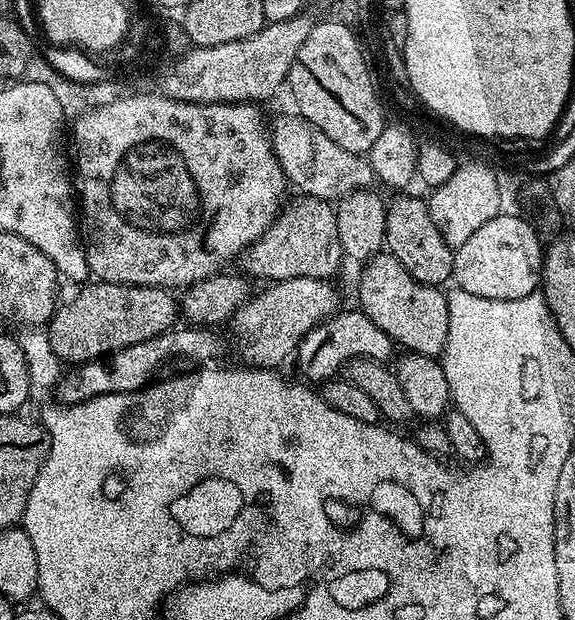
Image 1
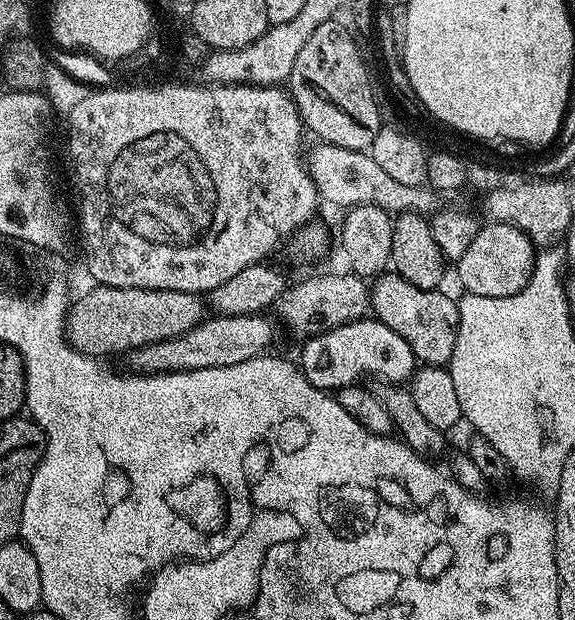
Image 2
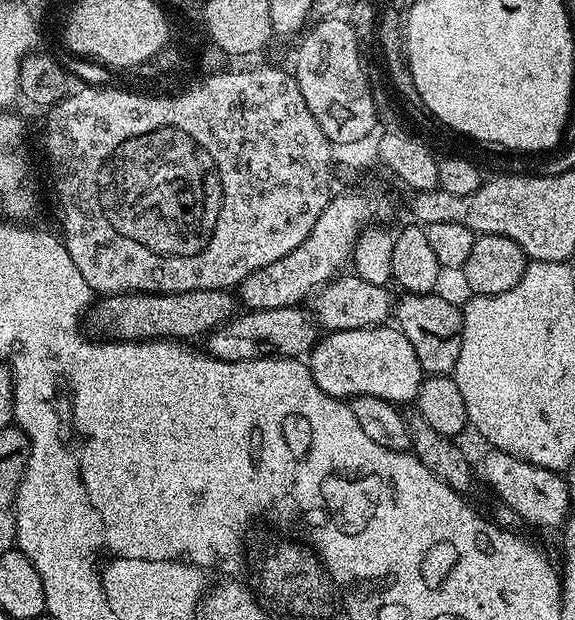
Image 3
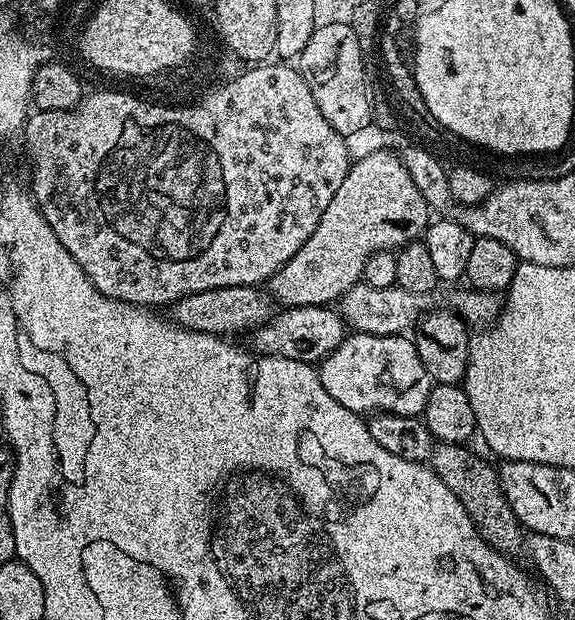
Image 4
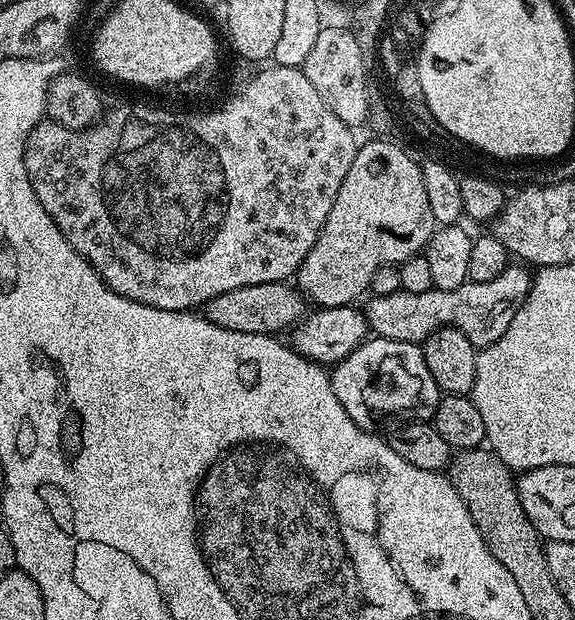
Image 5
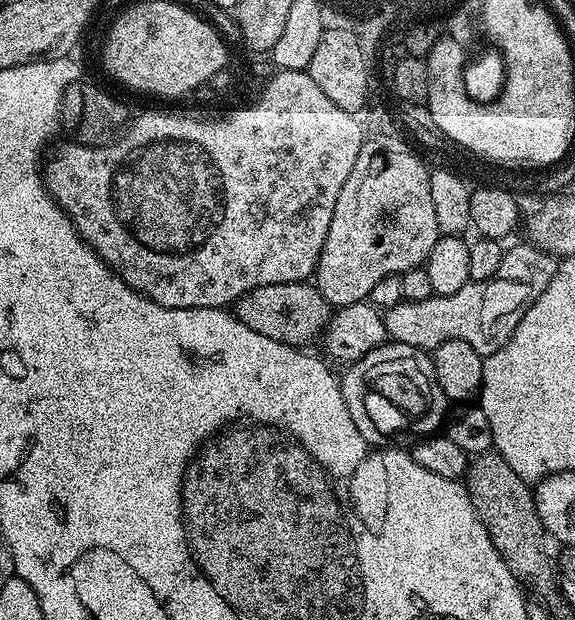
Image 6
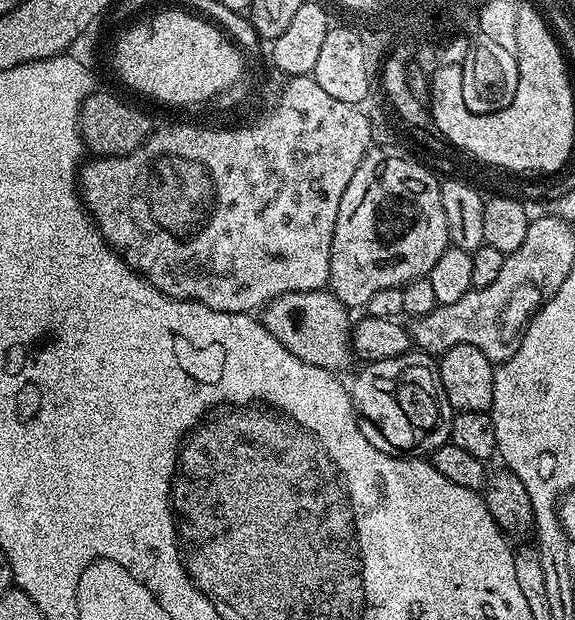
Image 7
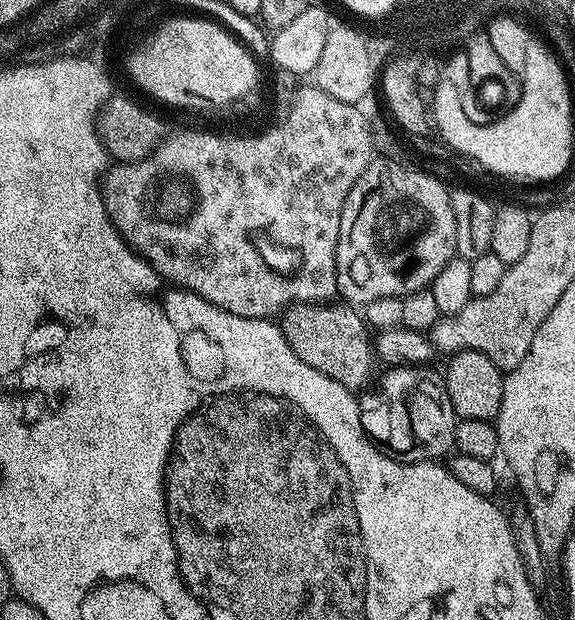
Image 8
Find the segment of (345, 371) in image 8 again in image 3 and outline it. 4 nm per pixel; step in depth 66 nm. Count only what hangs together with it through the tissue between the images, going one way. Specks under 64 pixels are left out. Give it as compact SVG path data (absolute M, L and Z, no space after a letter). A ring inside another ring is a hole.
M215 288L214 290L186 290L185 292L122 292L104 294L93 303L90 309L92 324L101 332L99 335L114 340L179 340L192 342L195 336L207 337L220 324L232 319L238 312L238 300L231 291Z

